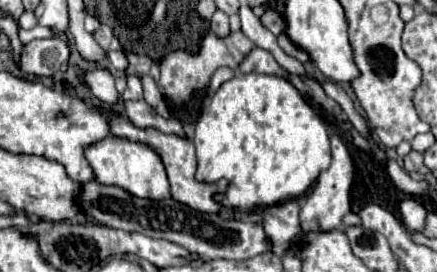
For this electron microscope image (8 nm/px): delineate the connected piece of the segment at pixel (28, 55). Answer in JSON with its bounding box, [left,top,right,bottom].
[21,39,71,77]

